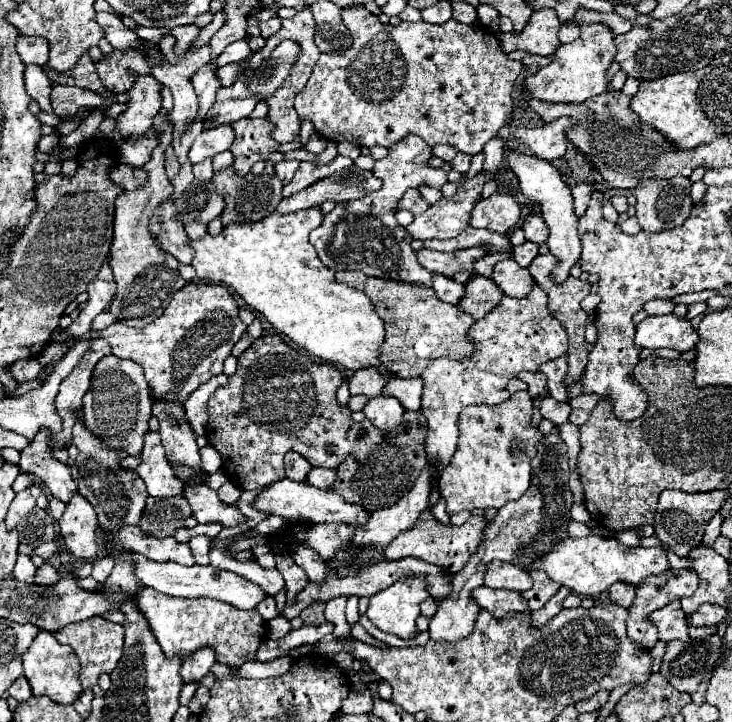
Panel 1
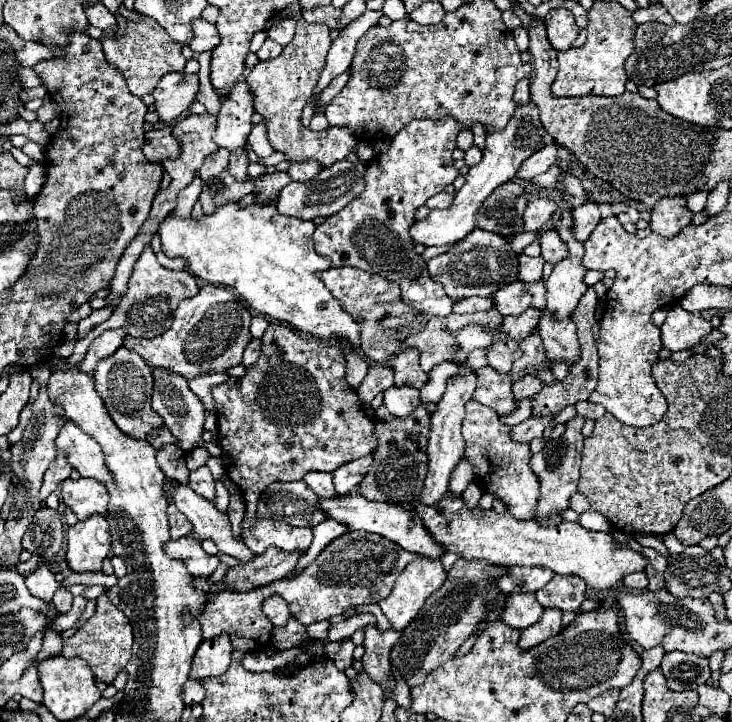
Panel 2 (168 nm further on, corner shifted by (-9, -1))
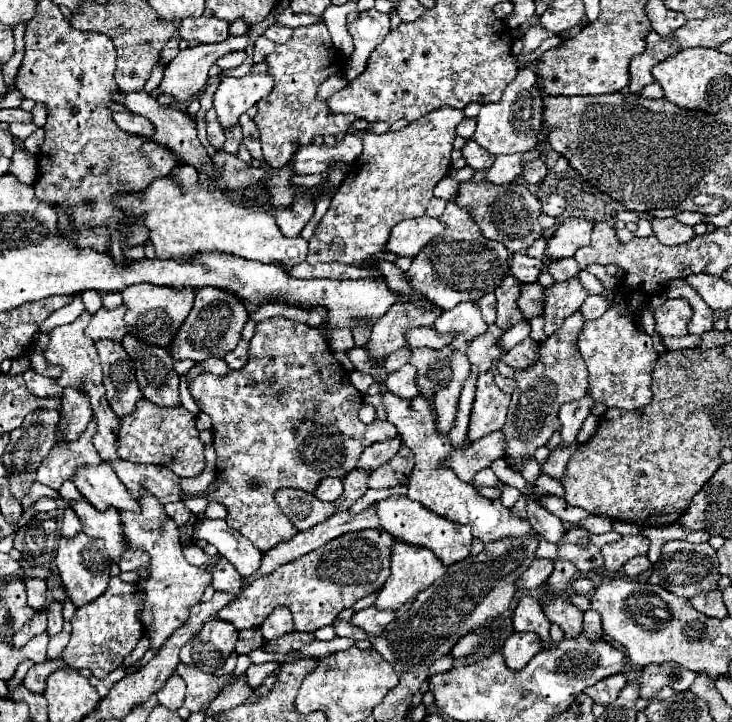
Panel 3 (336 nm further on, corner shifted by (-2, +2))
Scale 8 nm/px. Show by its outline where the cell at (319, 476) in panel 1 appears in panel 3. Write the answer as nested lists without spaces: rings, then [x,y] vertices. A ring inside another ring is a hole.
[[[392,438],[386,442],[376,442],[370,448],[366,448],[366,452],[362,452],[362,456],[358,458],[358,468],[366,468],[366,470],[374,470],[378,466],[382,466],[384,462],[388,462],[400,448],[400,438]]]

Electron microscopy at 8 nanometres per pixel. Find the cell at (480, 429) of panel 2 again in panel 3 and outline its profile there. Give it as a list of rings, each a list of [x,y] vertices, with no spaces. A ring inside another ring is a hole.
[[[526,498],[526,520],[530,522],[530,526],[548,542],[558,542],[566,532],[566,526],[562,524],[562,520],[558,516],[554,516],[552,512],[548,512],[546,508],[542,508],[542,504],[534,498]]]

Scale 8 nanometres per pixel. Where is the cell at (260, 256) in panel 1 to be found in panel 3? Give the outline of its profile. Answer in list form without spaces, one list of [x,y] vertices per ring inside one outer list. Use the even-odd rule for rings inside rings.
[[[160,178],[146,188],[142,200],[138,196],[118,196],[116,202],[132,220],[146,212],[150,242],[156,248],[156,256],[162,260],[190,260],[208,252],[232,254],[280,268],[292,268],[306,260],[308,242],[302,236],[282,236],[272,212],[258,204],[246,206],[230,202],[224,192],[214,188],[192,188],[182,194],[170,178]]]

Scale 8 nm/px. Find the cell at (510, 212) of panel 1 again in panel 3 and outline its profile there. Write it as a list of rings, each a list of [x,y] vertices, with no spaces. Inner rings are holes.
[[[550,194],[550,196],[542,198],[540,202],[542,202],[542,214],[554,216],[554,218],[560,216],[562,210],[564,210],[564,206],[566,206],[566,202],[564,202],[564,198],[560,194]]]

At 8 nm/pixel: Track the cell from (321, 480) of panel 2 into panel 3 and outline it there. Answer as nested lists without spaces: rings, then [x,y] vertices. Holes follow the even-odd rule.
[[[326,478],[322,480],[322,484],[318,484],[318,488],[314,490],[314,496],[326,502],[332,502],[334,498],[338,498],[342,494],[342,480],[334,480],[334,478]]]

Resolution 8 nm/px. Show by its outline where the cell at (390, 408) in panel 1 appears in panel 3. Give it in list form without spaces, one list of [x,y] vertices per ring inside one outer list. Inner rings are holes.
[[[406,364],[402,366],[400,370],[392,372],[388,378],[386,378],[386,388],[394,394],[394,396],[400,396],[404,400],[412,400],[418,396],[418,388],[416,388],[416,382],[414,382],[414,376],[416,376],[416,368],[412,364]]]

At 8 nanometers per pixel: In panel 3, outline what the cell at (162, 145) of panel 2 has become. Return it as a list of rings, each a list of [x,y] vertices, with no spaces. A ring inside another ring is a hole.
[[[114,114],[114,122],[118,124],[118,128],[122,128],[128,134],[138,134],[146,140],[154,138],[154,124],[150,124],[150,120],[138,116],[138,114]]]

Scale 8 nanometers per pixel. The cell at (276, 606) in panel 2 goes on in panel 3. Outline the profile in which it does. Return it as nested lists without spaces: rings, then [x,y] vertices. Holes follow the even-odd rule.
[[[286,606],[274,608],[274,614],[270,614],[264,620],[264,624],[260,626],[260,630],[262,630],[262,636],[264,636],[266,642],[270,642],[270,640],[274,640],[274,638],[278,638],[278,636],[282,636],[286,632],[292,632],[294,624],[292,624],[290,610]]]

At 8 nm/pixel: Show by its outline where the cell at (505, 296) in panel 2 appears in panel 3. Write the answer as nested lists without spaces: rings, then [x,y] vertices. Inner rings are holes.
[[[538,282],[520,284],[518,308],[520,308],[520,312],[524,314],[526,320],[542,314],[542,286]]]

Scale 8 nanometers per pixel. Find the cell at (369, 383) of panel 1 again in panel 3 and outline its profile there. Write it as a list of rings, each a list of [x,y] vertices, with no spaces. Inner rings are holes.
[[[452,346],[442,350],[434,348],[410,348],[410,364],[416,366],[416,386],[422,396],[432,398],[432,394],[442,388],[450,380],[450,364],[448,356],[452,354]]]

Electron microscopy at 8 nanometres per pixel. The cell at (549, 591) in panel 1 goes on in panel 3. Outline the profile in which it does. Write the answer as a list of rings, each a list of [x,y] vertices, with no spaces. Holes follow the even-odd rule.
[[[568,560],[554,562],[550,580],[540,588],[540,604],[550,622],[556,622],[566,636],[578,636],[582,632],[582,612],[570,602],[568,586],[576,578],[578,570]]]

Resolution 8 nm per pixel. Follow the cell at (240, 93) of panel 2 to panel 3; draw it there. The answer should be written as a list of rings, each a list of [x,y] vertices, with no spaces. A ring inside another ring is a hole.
[[[248,74],[244,78],[224,78],[214,94],[214,110],[224,130],[234,126],[238,118],[272,90],[272,76]]]

